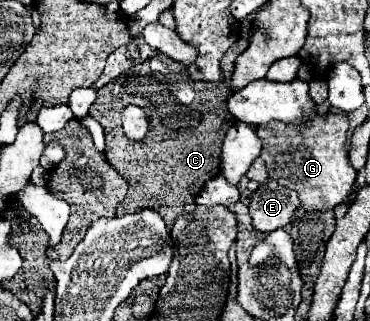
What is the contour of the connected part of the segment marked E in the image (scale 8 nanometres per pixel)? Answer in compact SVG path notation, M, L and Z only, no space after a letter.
M275 180L265 182L251 196L253 228L259 232L273 232L291 224L299 208L299 196L295 190L279 186Z

